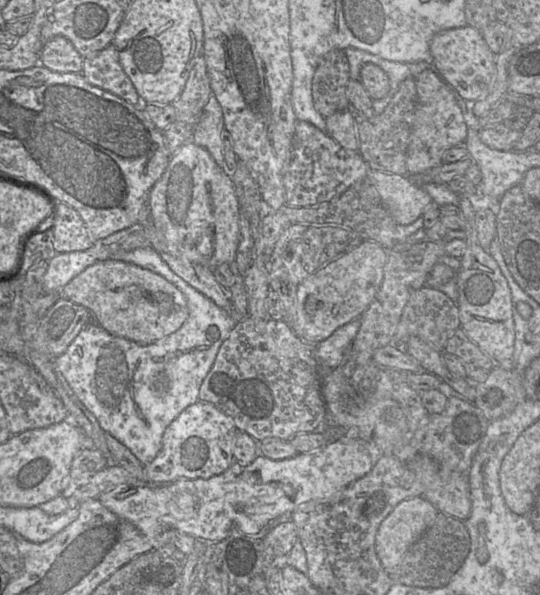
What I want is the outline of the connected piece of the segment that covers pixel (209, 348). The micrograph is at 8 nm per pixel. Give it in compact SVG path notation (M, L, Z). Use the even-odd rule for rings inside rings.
M138 226L116 231L84 251L56 253L48 260L42 285L44 292L60 292L88 266L103 260L119 260L161 275L186 297L187 319L178 330L165 338L151 344L139 344L113 335L96 322L90 321L66 351L56 358L57 366L69 386L95 416L100 427L146 465L160 451L162 436L168 425L186 407L199 401L200 386L210 371L220 346L238 321L174 273L151 245L131 251L107 245L122 235L131 234Z

